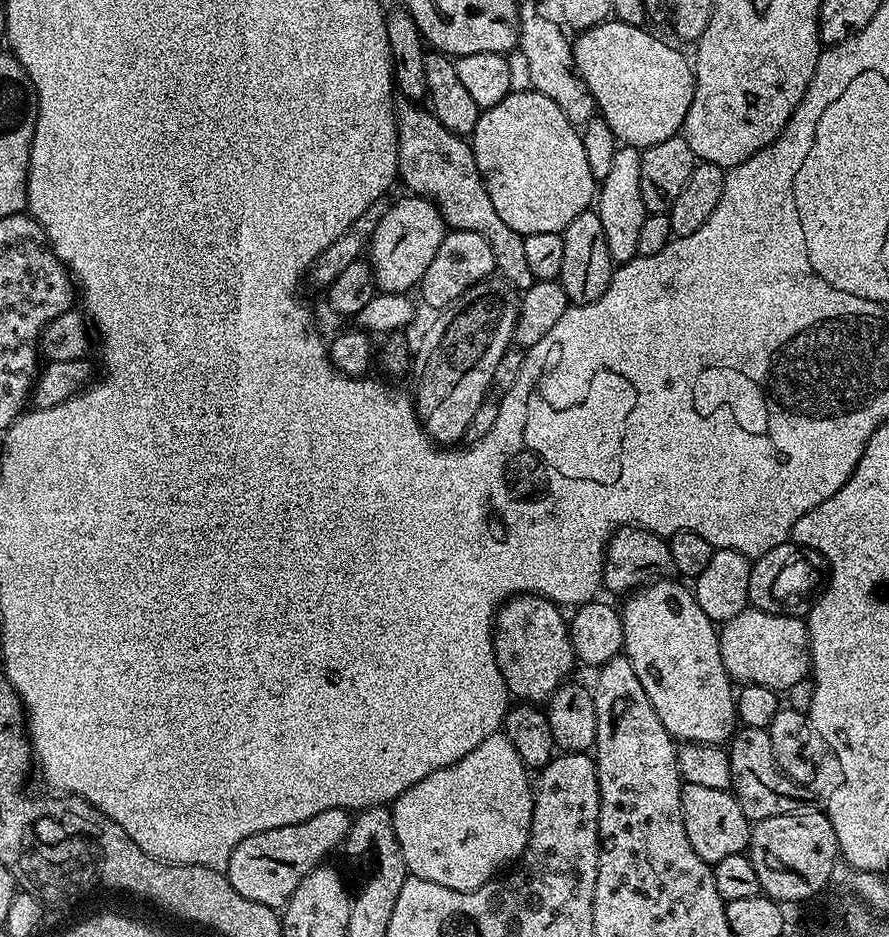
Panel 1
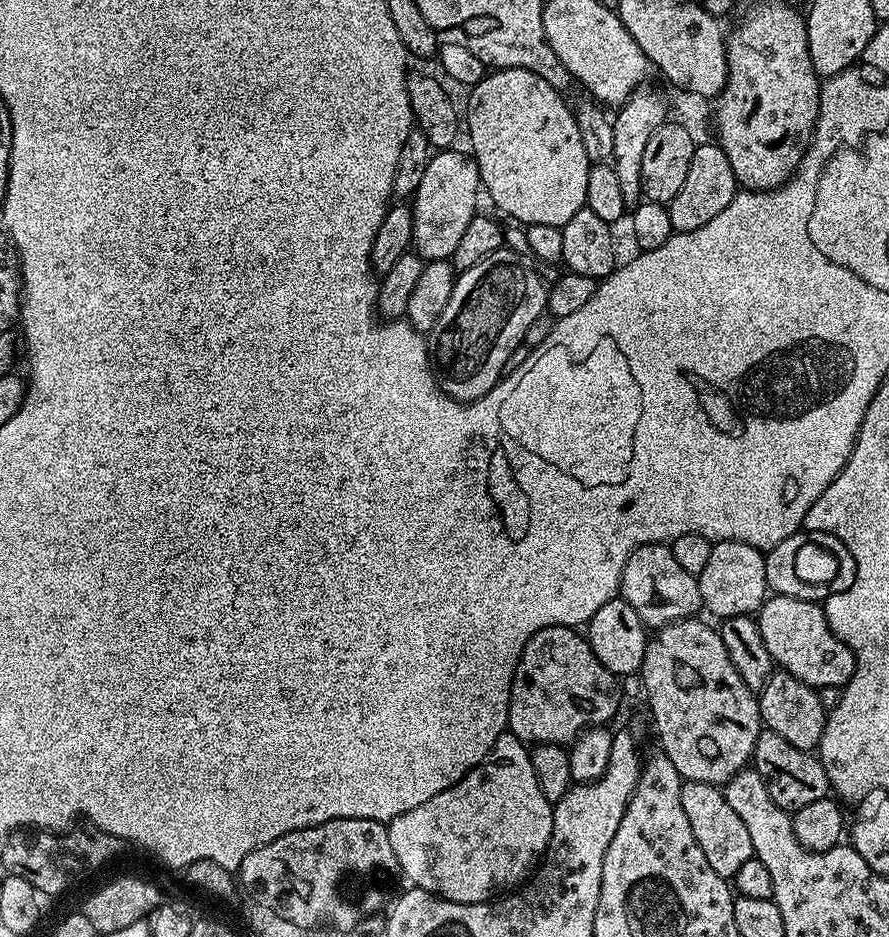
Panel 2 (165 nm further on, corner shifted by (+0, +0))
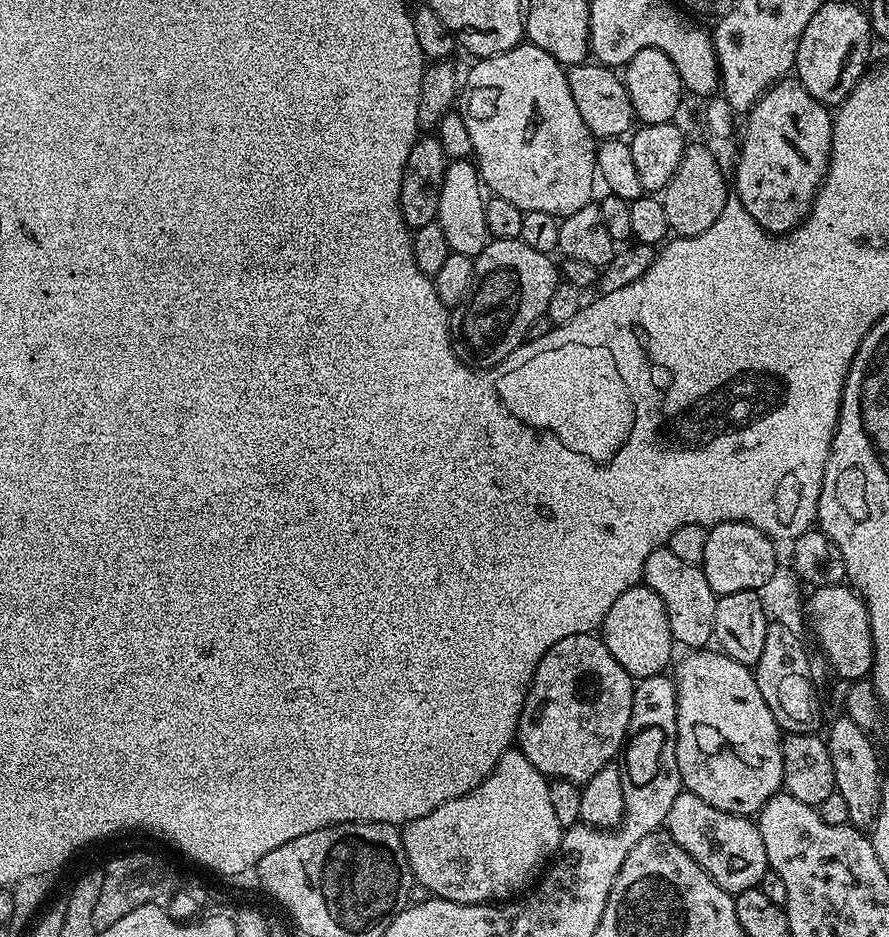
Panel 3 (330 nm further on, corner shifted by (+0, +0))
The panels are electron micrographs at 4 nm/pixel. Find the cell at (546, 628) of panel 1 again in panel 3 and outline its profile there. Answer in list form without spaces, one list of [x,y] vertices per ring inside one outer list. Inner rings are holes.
[[[599,635],[571,636],[562,638],[562,642],[554,642],[554,646],[550,646],[550,650],[546,650],[538,662],[520,711],[515,738],[519,752],[545,778],[570,780],[574,784],[583,785],[584,781],[598,774],[598,770],[602,770],[605,764],[613,763],[623,749],[632,717],[635,689],[634,677],[618,666],[614,654],[610,654]]]

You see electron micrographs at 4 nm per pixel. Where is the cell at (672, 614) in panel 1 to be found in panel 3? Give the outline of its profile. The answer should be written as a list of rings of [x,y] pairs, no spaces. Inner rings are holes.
[[[692,650],[687,653],[688,657],[677,663],[674,683],[676,686],[676,753],[678,754],[678,770],[680,771],[681,785],[687,791],[702,798],[720,811],[729,812],[731,815],[751,817],[759,813],[764,805],[775,792],[781,791],[784,782],[784,771],[782,770],[782,729],[778,722],[774,722],[774,714],[770,714],[770,706],[766,706],[766,698],[762,698],[762,690],[758,690],[753,669],[746,664],[739,664],[734,658],[725,656],[720,650]]]

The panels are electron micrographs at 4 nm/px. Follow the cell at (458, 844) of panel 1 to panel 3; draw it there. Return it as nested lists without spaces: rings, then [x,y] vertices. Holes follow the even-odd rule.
[[[509,750],[477,788],[403,825],[404,849],[415,883],[429,888],[433,897],[459,904],[508,902],[531,889],[545,865],[560,851],[562,829],[550,803],[548,785],[549,781],[519,750]]]

